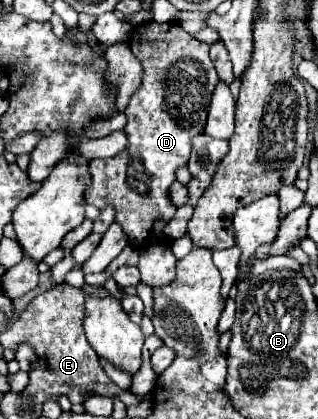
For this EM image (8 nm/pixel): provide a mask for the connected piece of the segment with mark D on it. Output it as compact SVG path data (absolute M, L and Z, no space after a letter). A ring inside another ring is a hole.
M152 22L152 26L144 24L132 32L130 50L140 60L144 76L142 76L142 88L132 96L128 108L124 110L128 118L124 132L128 134L130 144L124 150L124 154L120 154L116 160L96 158L90 162L92 184L90 190L86 190L86 200L96 208L112 204L116 208L116 224L122 226L124 234L128 236L128 244L138 246L138 250L148 248L152 244L170 242L164 234L164 226L176 214L176 206L170 198L170 186L176 182L176 170L186 166L186 158L190 154L190 138L204 130L210 96L218 82L216 68L208 56L208 48L210 46L206 42L188 36L178 22L166 22L166 24Z

